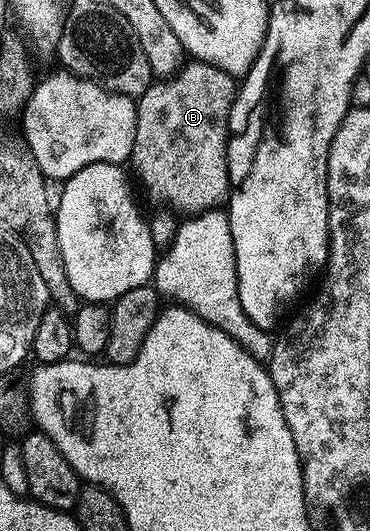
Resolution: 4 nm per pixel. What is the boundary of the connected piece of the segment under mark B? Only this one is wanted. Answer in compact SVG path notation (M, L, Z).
M189 60L187 63L181 64L180 68L167 79L153 80L147 91L142 94L136 101L136 126L134 127L134 147L132 148L132 156L130 165L140 172L140 177L144 180L144 185L156 197L161 197L164 201L169 201L173 205L173 210L181 209L181 214L195 215L204 213L207 209L215 209L225 204L226 198L230 192L228 183L228 120L230 119L230 111L232 104L236 101L236 91L238 81L233 74L222 71L218 67L214 67L205 61Z

